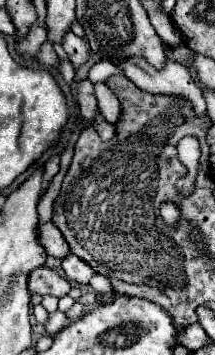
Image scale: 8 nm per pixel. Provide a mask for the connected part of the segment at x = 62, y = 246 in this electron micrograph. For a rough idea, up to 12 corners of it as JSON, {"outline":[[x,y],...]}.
{"outline":[[53,223],[39,225],[41,243],[51,257],[63,257],[69,253]]}

